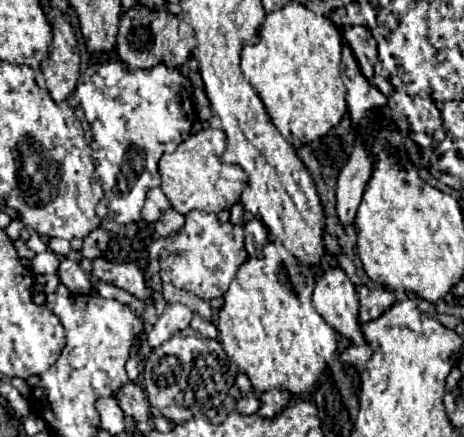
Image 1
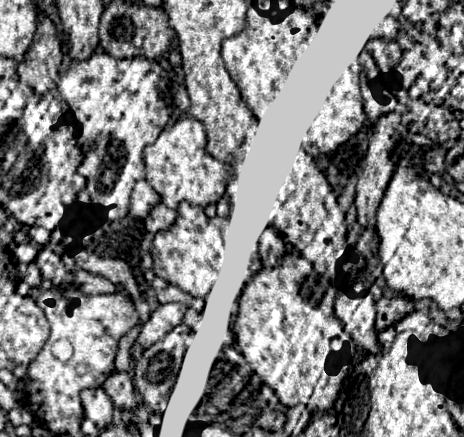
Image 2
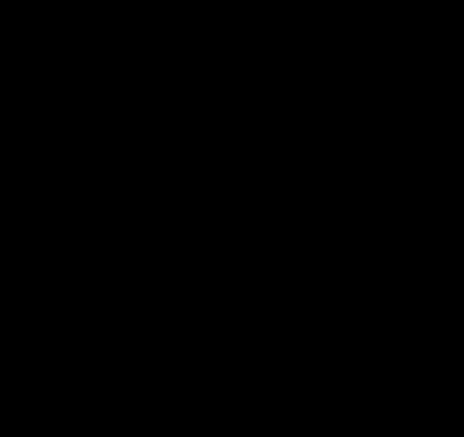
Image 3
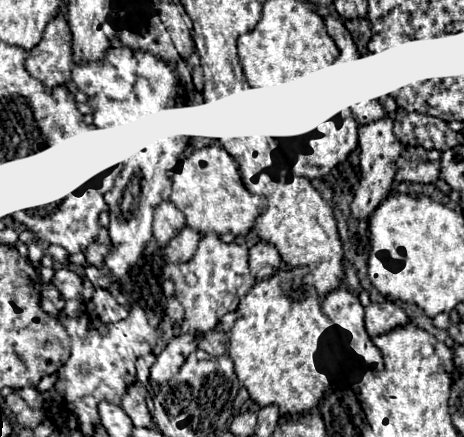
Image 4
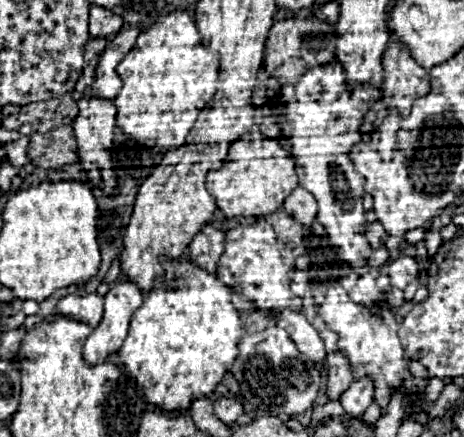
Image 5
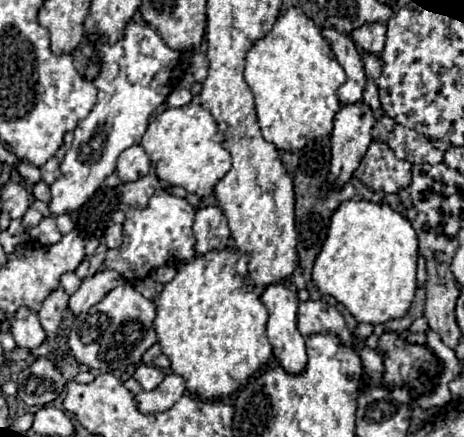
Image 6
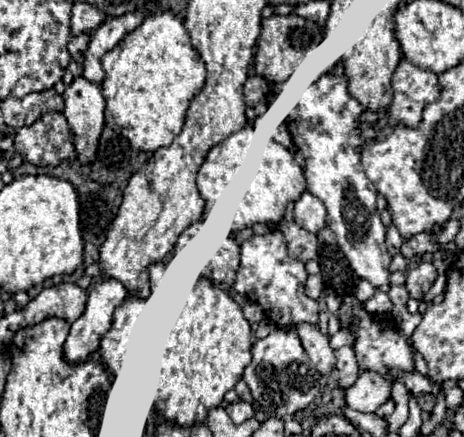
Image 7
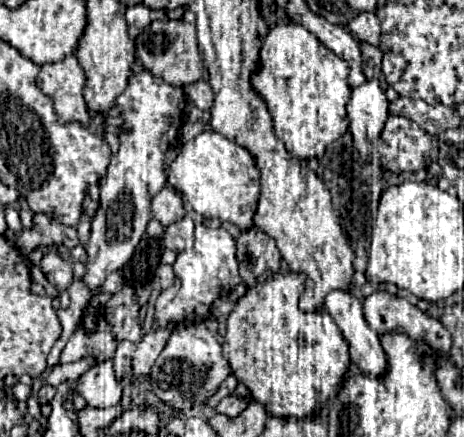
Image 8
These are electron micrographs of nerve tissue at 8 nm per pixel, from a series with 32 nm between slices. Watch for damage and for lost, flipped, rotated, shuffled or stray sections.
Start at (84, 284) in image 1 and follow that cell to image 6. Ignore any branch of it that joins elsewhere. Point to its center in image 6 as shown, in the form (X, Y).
(16, 202)

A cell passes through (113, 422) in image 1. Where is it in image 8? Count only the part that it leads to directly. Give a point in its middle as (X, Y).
(100, 388)

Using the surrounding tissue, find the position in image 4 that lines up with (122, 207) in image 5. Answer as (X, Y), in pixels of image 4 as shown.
(349, 225)

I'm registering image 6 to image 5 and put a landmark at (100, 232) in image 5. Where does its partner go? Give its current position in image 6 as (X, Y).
(319, 240)

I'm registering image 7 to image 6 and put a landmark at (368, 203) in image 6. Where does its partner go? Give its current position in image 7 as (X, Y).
(50, 178)

